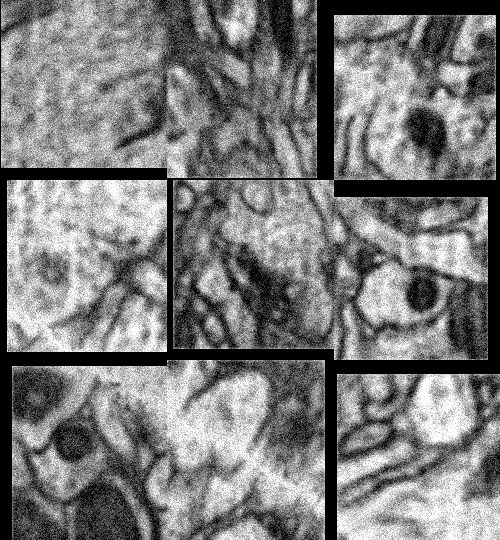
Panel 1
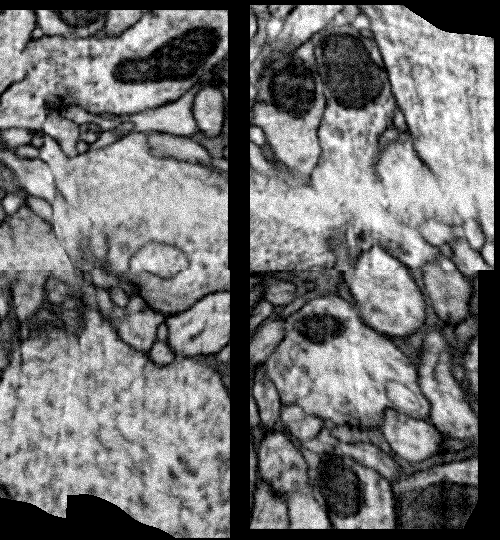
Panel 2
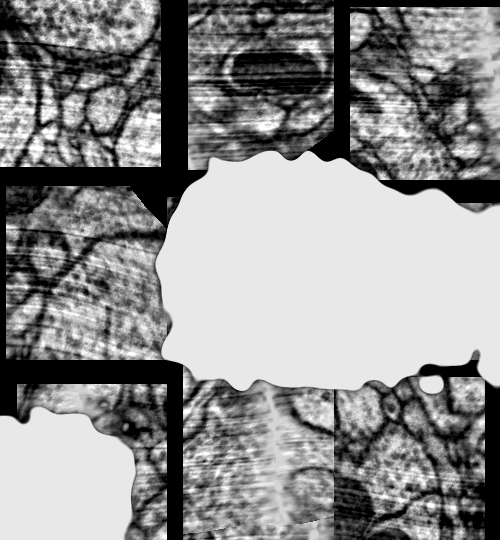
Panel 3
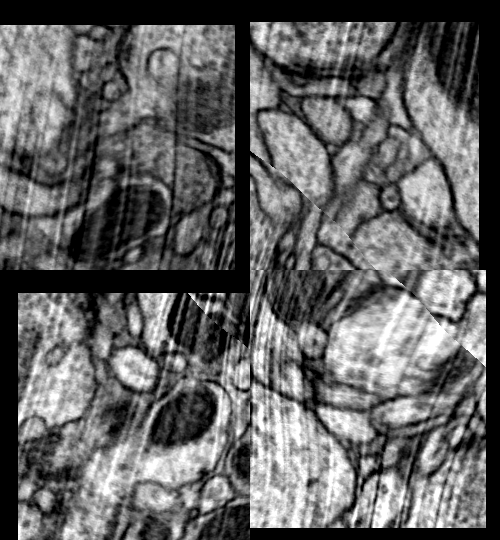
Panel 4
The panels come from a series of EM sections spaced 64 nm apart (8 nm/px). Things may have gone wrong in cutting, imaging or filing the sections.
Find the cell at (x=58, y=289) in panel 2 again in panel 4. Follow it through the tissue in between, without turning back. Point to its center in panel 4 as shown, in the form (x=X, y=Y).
(x=106, y=168)

